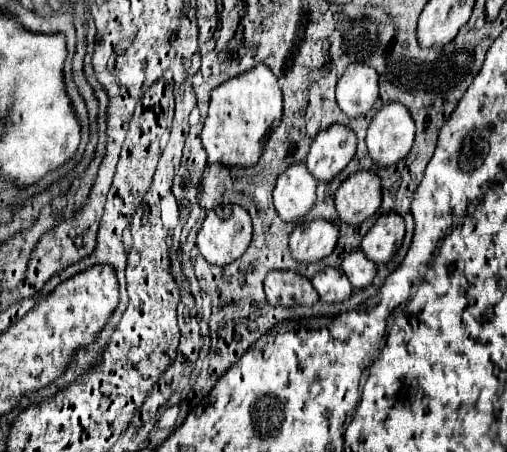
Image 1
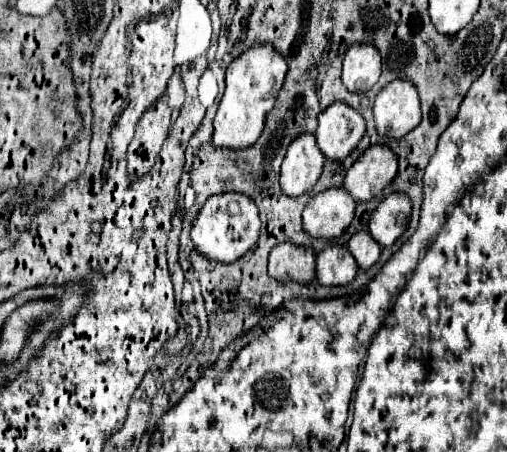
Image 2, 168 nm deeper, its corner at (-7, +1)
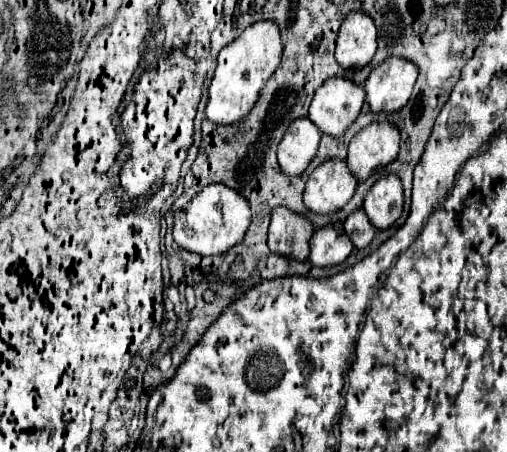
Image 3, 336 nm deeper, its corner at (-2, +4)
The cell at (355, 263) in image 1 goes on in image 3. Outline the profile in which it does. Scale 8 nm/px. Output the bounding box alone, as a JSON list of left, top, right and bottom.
[344,210,376,248]

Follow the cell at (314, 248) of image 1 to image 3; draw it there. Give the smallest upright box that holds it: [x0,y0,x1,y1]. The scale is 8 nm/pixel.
[304,158,358,214]

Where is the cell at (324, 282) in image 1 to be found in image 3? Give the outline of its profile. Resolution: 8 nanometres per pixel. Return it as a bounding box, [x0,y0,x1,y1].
[310,224,354,266]

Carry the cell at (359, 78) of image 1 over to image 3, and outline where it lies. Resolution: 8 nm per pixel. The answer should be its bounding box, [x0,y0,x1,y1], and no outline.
[336,10,376,68]

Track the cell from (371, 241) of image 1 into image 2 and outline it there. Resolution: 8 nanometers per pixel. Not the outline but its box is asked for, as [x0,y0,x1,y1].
[369,193,411,247]

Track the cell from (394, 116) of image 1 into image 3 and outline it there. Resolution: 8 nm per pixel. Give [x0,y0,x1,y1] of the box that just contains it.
[366,56,418,114]

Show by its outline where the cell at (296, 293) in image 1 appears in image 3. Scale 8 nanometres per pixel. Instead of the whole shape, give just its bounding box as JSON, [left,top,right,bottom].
[268,206,314,260]

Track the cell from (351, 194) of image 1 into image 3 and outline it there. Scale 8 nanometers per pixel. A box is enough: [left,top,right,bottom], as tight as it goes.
[346,120,400,180]

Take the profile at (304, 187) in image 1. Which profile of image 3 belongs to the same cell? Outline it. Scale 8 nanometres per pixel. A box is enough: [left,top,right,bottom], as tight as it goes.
[278,116,322,174]

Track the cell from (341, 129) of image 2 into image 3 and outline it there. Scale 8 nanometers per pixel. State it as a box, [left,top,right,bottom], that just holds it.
[308,76,366,136]

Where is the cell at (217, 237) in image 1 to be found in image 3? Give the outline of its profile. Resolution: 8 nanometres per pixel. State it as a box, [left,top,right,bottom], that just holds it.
[174,184,250,256]

